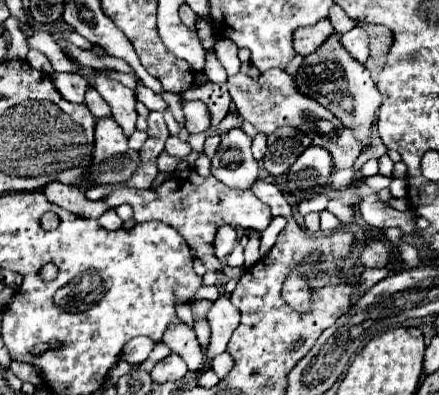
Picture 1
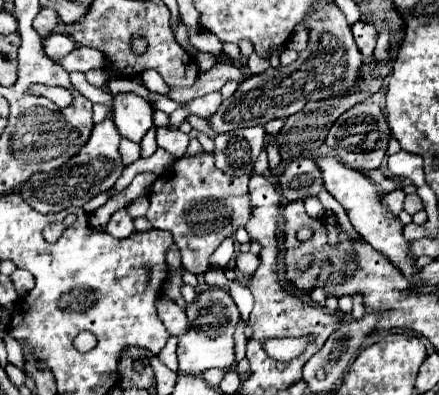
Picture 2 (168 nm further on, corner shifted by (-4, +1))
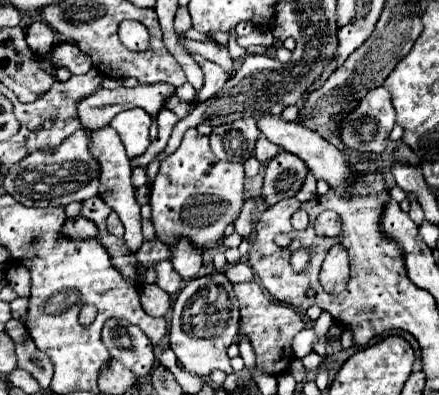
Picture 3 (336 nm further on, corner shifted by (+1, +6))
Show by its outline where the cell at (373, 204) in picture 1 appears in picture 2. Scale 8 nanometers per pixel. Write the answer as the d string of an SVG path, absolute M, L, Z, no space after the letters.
M394 189L394 191L386 193L386 195L382 195L382 201L384 201L388 213L392 213L396 217L402 211L402 205L404 205L404 191L402 189Z

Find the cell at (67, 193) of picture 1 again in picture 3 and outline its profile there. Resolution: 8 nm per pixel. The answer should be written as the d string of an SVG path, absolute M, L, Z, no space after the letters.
M75 132L67 136L55 150L47 152L33 152L25 156L11 172L5 172L3 188L23 206L49 206L49 204L69 204L69 202L83 202L91 196L97 196L99 186L99 162L89 154L87 142L91 132Z

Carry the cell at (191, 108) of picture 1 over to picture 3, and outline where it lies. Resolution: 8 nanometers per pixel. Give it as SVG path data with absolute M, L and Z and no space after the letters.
M193 56L193 58L199 62L199 66L205 72L205 84L199 92L199 102L203 102L209 100L219 88L223 88L223 84L229 80L229 72L217 64L211 64L209 60L203 60L201 56Z

